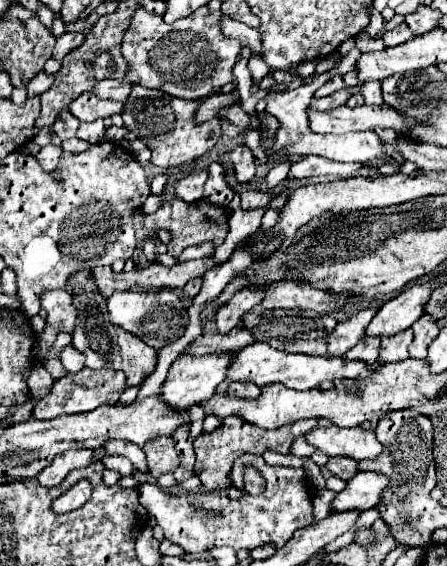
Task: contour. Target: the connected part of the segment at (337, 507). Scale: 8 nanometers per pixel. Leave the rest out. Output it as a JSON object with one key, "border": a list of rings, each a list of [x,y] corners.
{"border":[[[360,471],[352,479],[348,479],[346,489],[336,495],[332,501],[332,511],[346,511],[346,509],[360,509],[366,511],[378,505],[382,499],[382,491],[388,489],[386,475],[378,475],[376,471]]]}

